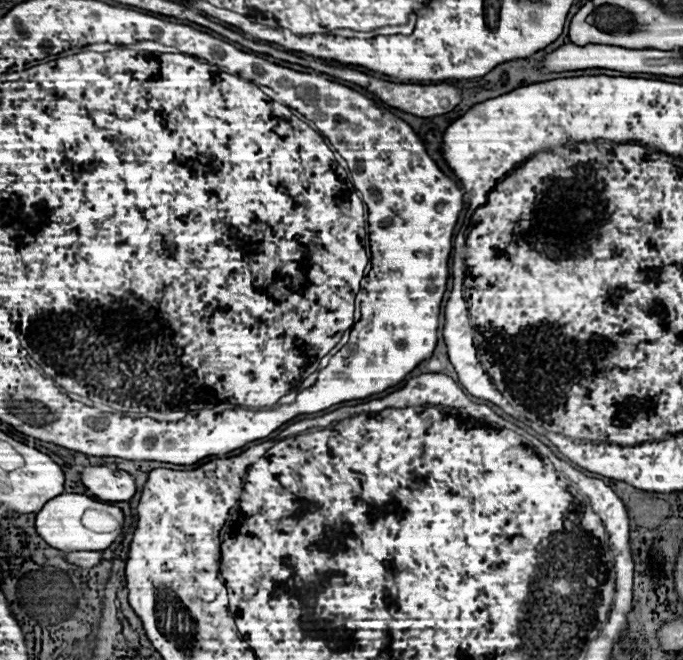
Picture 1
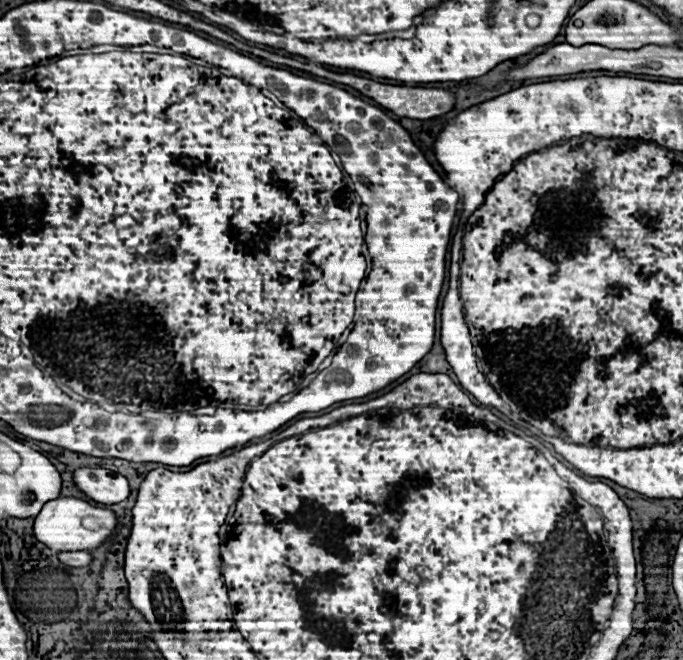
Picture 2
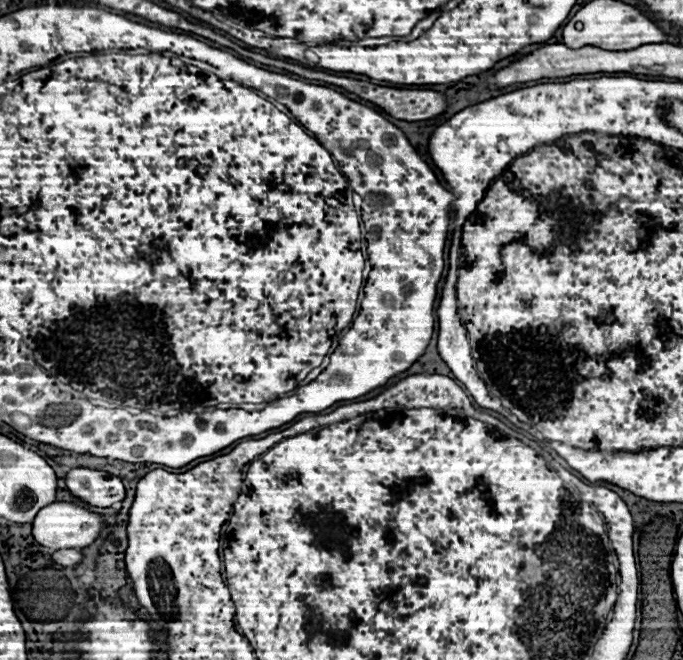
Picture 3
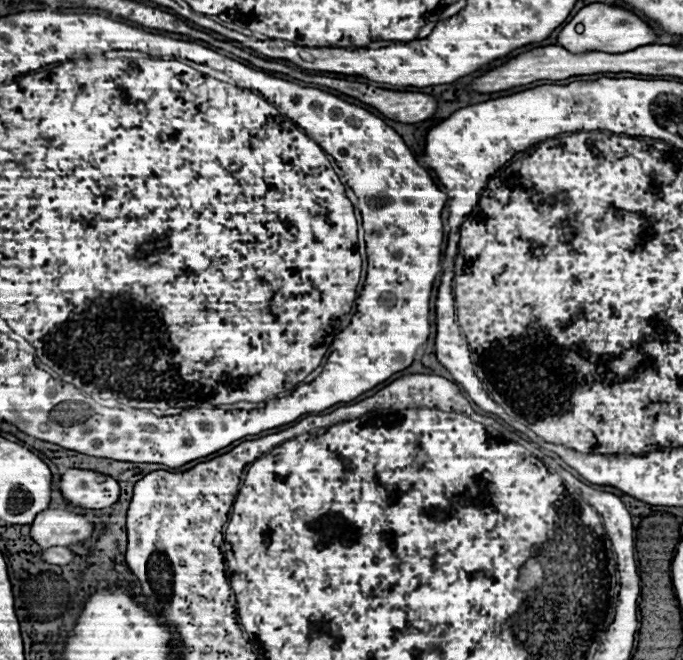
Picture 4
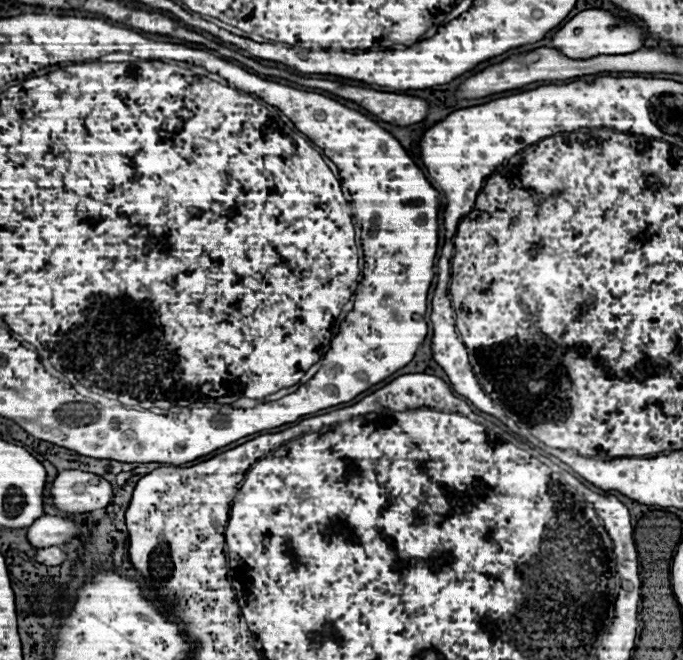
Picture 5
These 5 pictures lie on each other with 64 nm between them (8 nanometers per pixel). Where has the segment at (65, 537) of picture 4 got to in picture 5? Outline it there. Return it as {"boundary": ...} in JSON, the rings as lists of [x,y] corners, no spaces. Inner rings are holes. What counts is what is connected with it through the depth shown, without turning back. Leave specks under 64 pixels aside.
{"boundary":[[[40,516],[28,528],[28,542],[38,546],[60,546],[78,534],[78,526],[64,516]]]}

